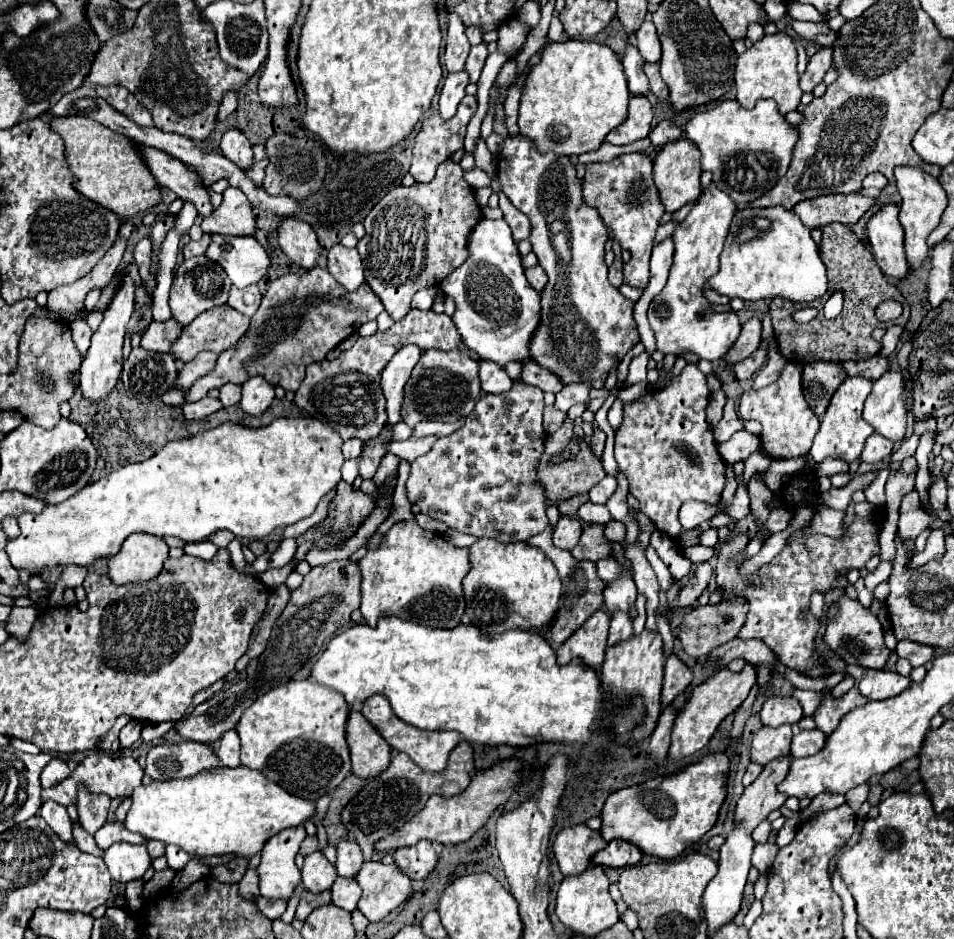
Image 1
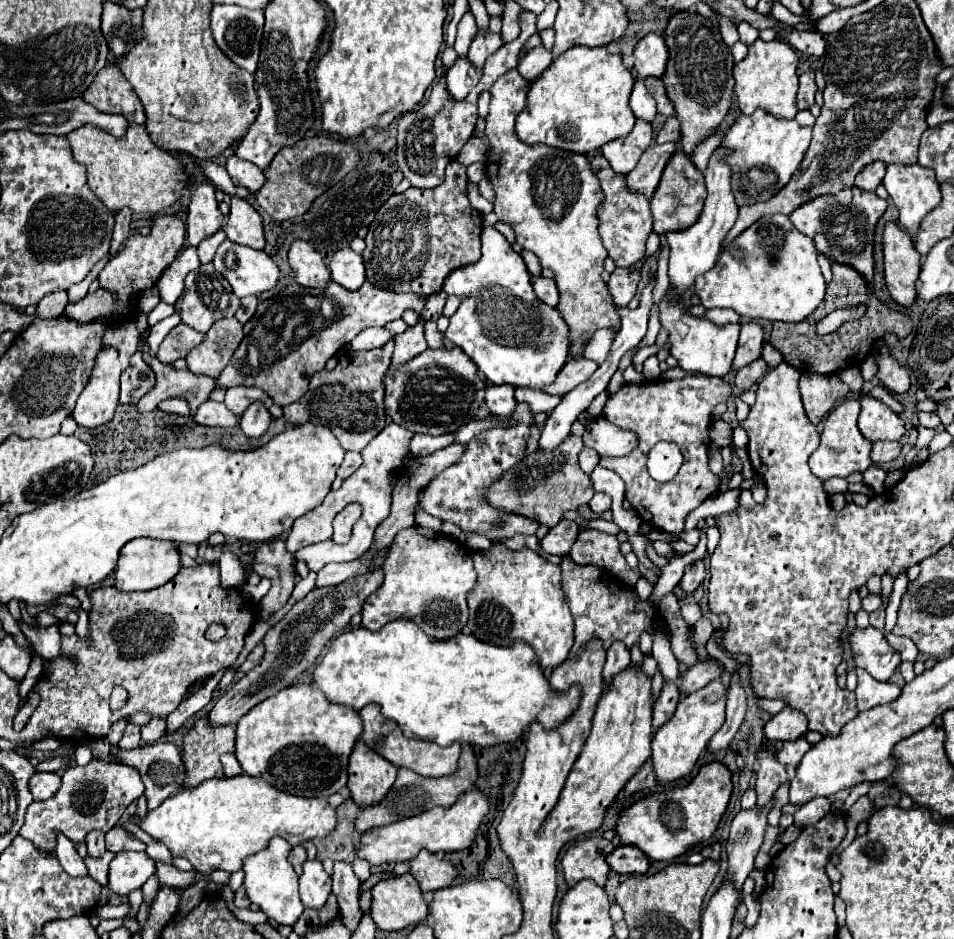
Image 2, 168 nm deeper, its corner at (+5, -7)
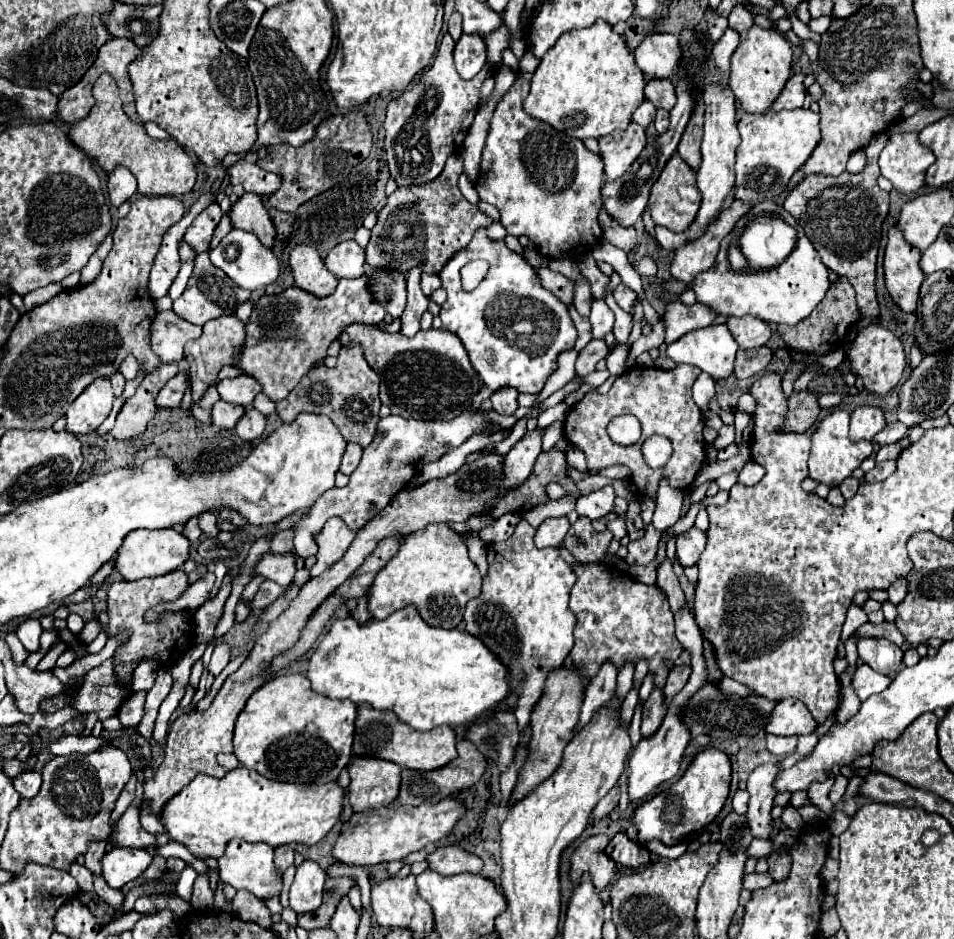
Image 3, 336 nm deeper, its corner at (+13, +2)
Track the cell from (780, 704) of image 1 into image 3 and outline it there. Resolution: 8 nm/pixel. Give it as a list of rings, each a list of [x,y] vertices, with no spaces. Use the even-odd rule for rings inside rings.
[[[781,700],[773,710],[773,718],[765,728],[769,734],[793,736],[793,734],[813,734],[817,728],[815,718],[807,706],[799,700]]]

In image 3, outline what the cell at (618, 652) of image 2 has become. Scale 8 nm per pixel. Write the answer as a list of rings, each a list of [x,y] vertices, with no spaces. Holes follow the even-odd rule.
[[[605,662],[597,678],[593,678],[585,688],[585,698],[583,698],[579,724],[575,726],[575,732],[585,728],[591,722],[591,718],[613,700],[615,684],[617,684],[617,668],[611,662]]]

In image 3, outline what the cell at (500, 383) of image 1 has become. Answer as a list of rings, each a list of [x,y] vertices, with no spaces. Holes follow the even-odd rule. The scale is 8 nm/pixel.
[[[499,390],[497,394],[491,396],[491,402],[493,402],[493,410],[497,414],[505,414],[505,416],[511,416],[519,404],[517,404],[517,390]]]

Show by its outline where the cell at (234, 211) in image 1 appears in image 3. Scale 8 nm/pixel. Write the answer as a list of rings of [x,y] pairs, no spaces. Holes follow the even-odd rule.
[[[243,194],[243,196],[233,204],[229,216],[231,216],[231,222],[233,222],[235,228],[257,234],[257,238],[259,238],[267,248],[271,248],[271,246],[275,244],[277,232],[275,232],[275,226],[273,226],[273,222],[271,222],[271,218],[269,218],[267,208],[263,206],[261,196]]]

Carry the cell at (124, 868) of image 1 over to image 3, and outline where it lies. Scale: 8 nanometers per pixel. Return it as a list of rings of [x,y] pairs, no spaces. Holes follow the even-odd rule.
[[[115,846],[103,856],[103,878],[111,888],[121,890],[127,882],[137,880],[151,864],[151,854],[141,848]]]

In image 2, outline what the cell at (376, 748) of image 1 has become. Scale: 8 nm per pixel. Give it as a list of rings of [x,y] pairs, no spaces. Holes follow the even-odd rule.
[[[361,739],[355,743],[349,757],[349,781],[351,799],[361,807],[367,803],[377,803],[385,791],[393,785],[397,777],[397,767],[389,763],[379,753],[371,751]]]

